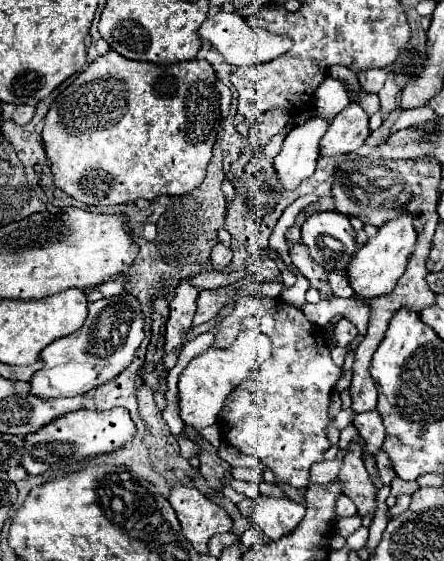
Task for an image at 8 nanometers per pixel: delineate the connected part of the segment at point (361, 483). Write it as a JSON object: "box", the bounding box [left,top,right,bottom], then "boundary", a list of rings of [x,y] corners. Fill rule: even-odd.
{"box":[338,438,376,516],"boundary":[[[354,438],[350,442],[350,452],[344,456],[338,480],[344,482],[344,494],[352,498],[360,516],[376,516],[376,486],[362,458],[360,438]]]}

